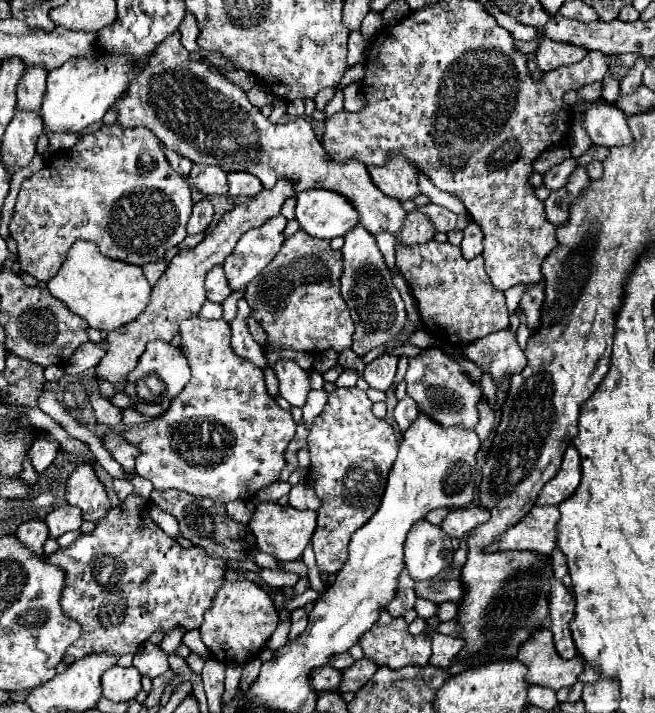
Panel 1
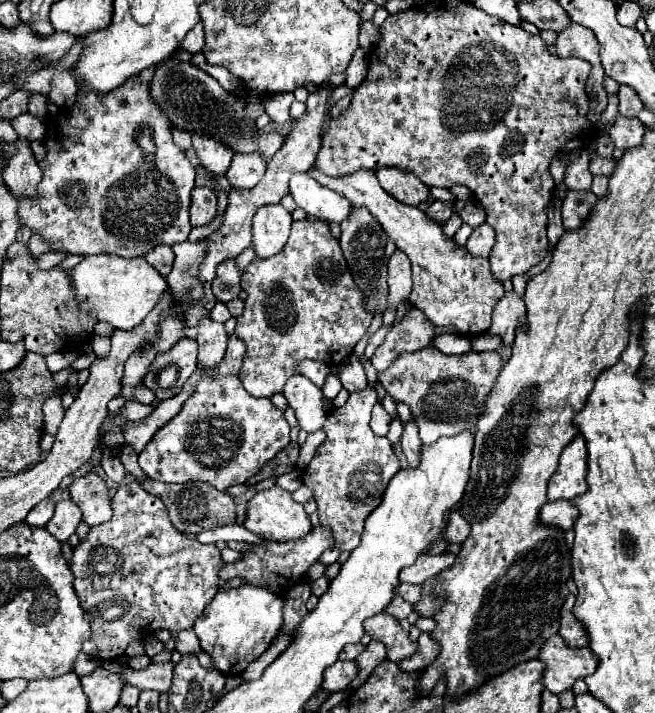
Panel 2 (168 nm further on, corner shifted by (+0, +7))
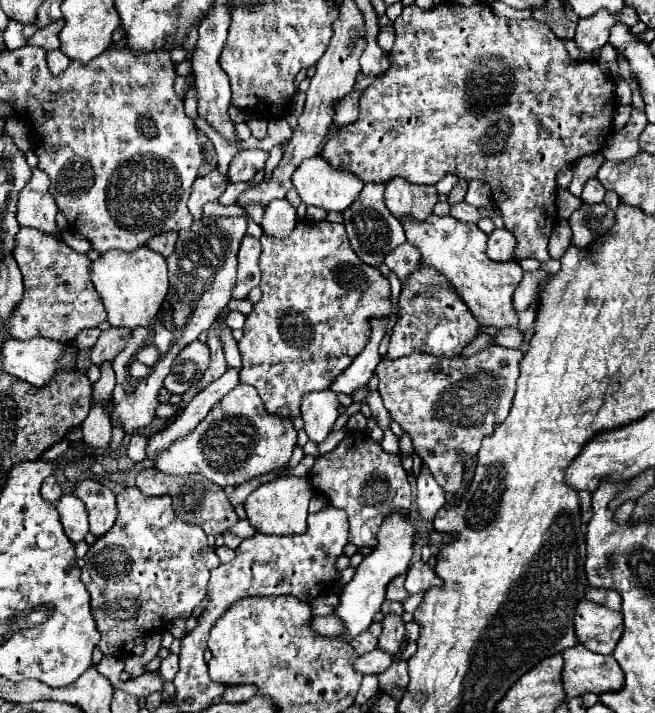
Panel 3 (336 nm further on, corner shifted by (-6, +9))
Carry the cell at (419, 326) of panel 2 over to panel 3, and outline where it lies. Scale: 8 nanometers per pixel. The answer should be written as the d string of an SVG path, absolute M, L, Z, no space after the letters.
M420 265L408 279L402 283L400 293L400 313L390 335L388 359L398 359L414 351L430 353L436 357L456 357L460 351L480 335L480 323L468 311L466 303L458 297L450 281L434 271L434 267Z

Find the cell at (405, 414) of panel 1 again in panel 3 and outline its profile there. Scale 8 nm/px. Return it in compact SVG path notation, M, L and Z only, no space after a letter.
M422 467L416 483L418 483L418 495L416 495L418 513L424 521L434 521L436 513L446 505L446 491L438 487L438 483L430 475L430 471L426 471L426 467Z

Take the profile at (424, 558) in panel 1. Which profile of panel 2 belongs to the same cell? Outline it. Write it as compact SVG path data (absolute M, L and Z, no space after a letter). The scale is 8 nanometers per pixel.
M440 553L440 555L420 555L414 565L406 567L400 571L400 581L422 585L426 579L432 575L448 569L456 557L450 553Z

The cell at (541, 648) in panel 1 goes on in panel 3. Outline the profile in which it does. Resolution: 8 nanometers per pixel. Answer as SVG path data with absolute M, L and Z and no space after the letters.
M584 645L564 651L564 691L568 697L582 697L586 693L608 693L624 687L624 671L612 655L598 655Z

